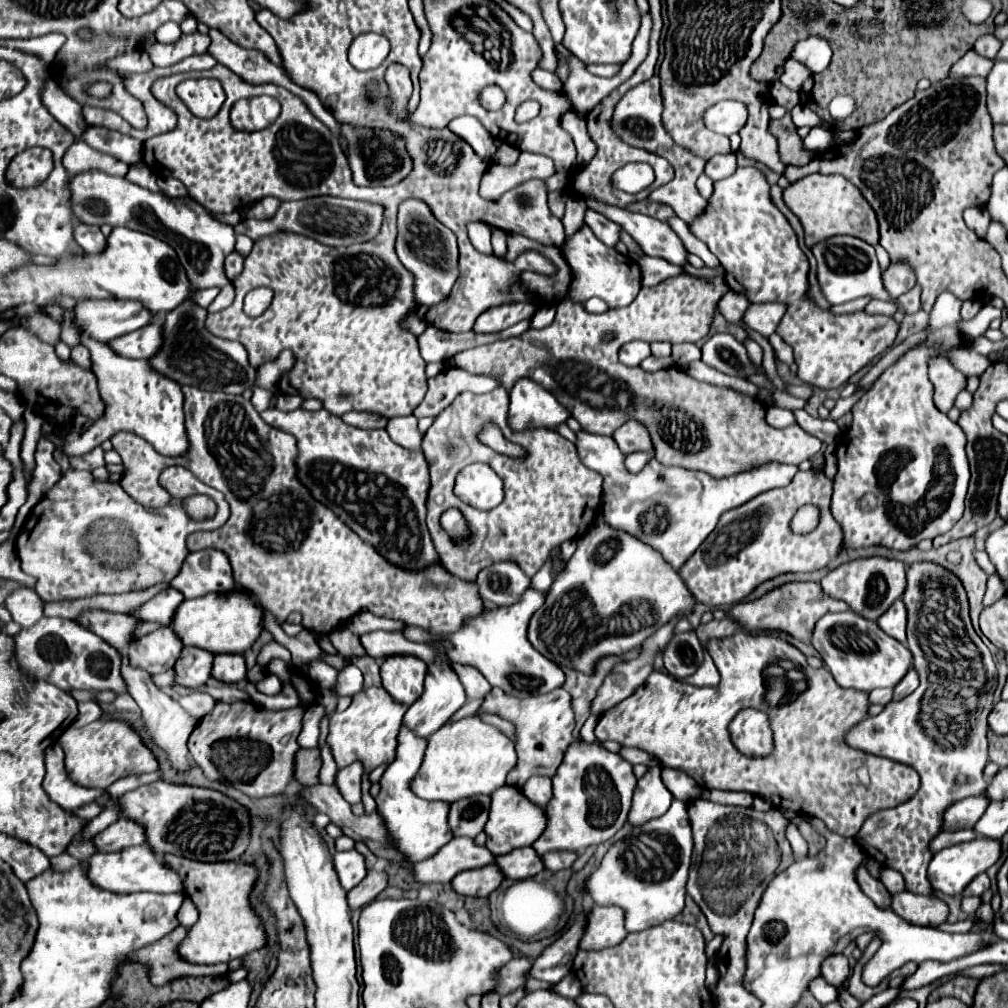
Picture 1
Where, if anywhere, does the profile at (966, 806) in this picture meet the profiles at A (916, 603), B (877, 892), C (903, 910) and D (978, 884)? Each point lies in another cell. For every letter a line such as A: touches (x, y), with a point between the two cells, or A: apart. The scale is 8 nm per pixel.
A: touches (956, 802)
B: apart
C: apart
D: apart

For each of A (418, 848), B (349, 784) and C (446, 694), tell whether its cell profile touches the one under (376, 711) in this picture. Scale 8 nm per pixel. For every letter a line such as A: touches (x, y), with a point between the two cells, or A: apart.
A: touches (397, 745)
B: touches (354, 762)
C: touches (403, 715)

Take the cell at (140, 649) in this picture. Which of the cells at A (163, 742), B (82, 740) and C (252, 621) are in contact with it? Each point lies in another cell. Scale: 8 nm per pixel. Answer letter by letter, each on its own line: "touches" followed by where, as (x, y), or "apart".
A: touches (136, 667)
B: apart
C: touches (176, 636)

